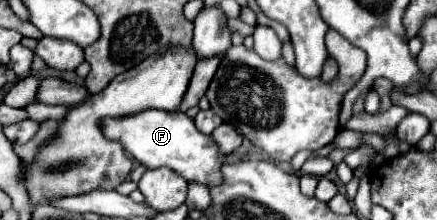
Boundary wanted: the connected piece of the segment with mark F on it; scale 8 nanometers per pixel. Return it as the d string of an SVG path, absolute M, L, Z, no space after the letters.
M145 110L135 116L119 118L119 120L105 120L103 124L105 136L111 140L119 140L131 156L135 156L145 168L159 168L167 166L181 174L187 182L197 182L207 188L217 186L223 166L223 154L219 152L217 144L213 144L211 136L199 132L193 120L183 112L163 112L163 110Z

